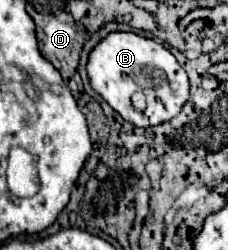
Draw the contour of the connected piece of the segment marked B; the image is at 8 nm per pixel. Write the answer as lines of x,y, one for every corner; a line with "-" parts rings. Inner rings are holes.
112,32
108,34
90,54
90,60
88,60
88,76
90,76
90,84
92,88
128,122
132,122
134,126
158,126
170,118
174,118
182,106
186,104
188,100
188,90
190,90
190,84
188,84
188,76
184,72
184,68
178,64
178,60
158,42
154,42
152,38
144,38
144,36
138,36
138,34
132,34
132,32
-
134,90
140,90
146,94
148,98
148,108
146,112
134,112
132,104
130,104
130,96

